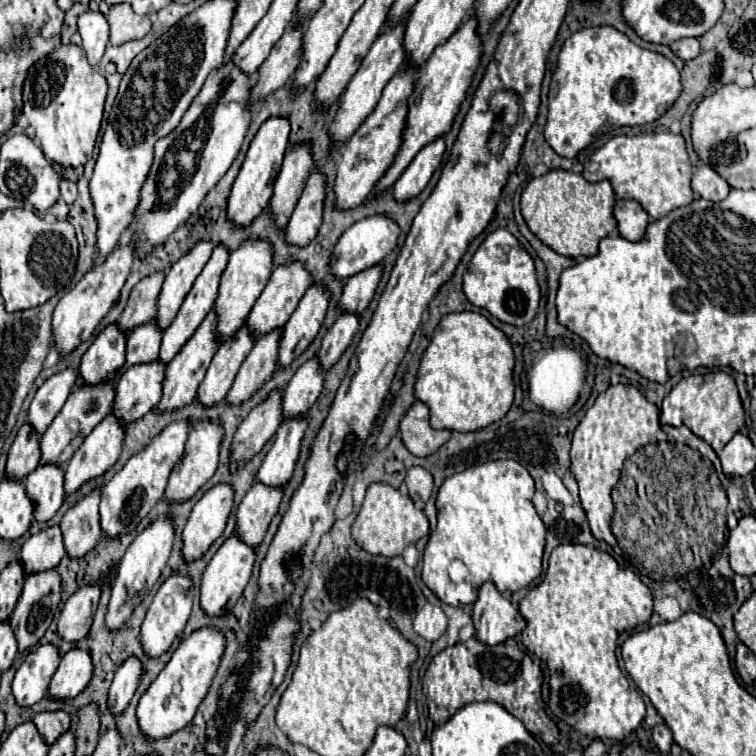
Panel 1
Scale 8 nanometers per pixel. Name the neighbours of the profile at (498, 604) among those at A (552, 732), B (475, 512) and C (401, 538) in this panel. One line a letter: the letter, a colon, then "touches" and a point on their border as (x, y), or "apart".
A: touches (493, 644)
B: touches (494, 586)
C: apart

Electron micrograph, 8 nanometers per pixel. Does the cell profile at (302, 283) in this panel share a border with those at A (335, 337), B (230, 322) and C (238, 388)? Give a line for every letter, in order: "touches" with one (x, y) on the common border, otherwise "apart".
A: apart
B: touches (260, 293)
C: touches (268, 331)

